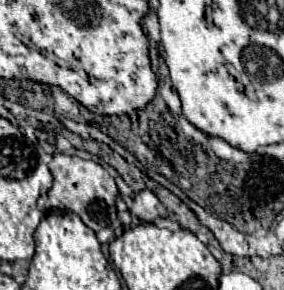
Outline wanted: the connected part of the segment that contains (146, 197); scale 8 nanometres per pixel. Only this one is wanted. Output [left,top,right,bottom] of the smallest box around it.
[132,190,168,222]

